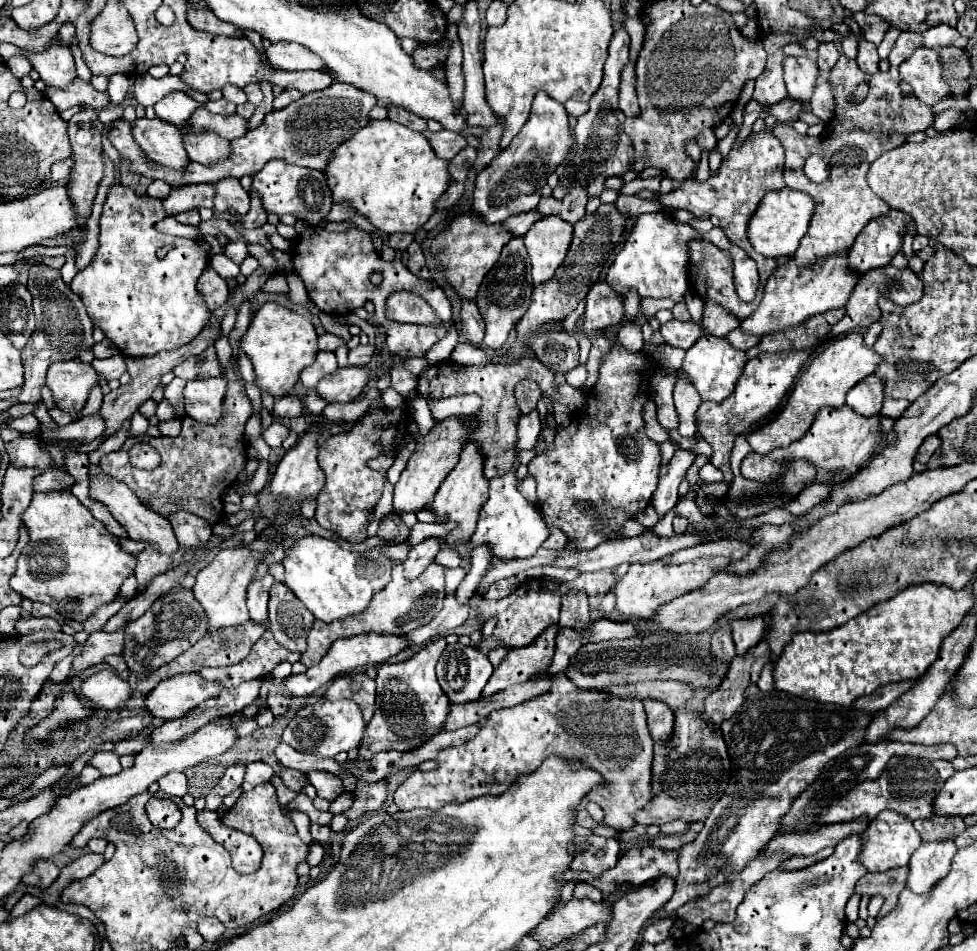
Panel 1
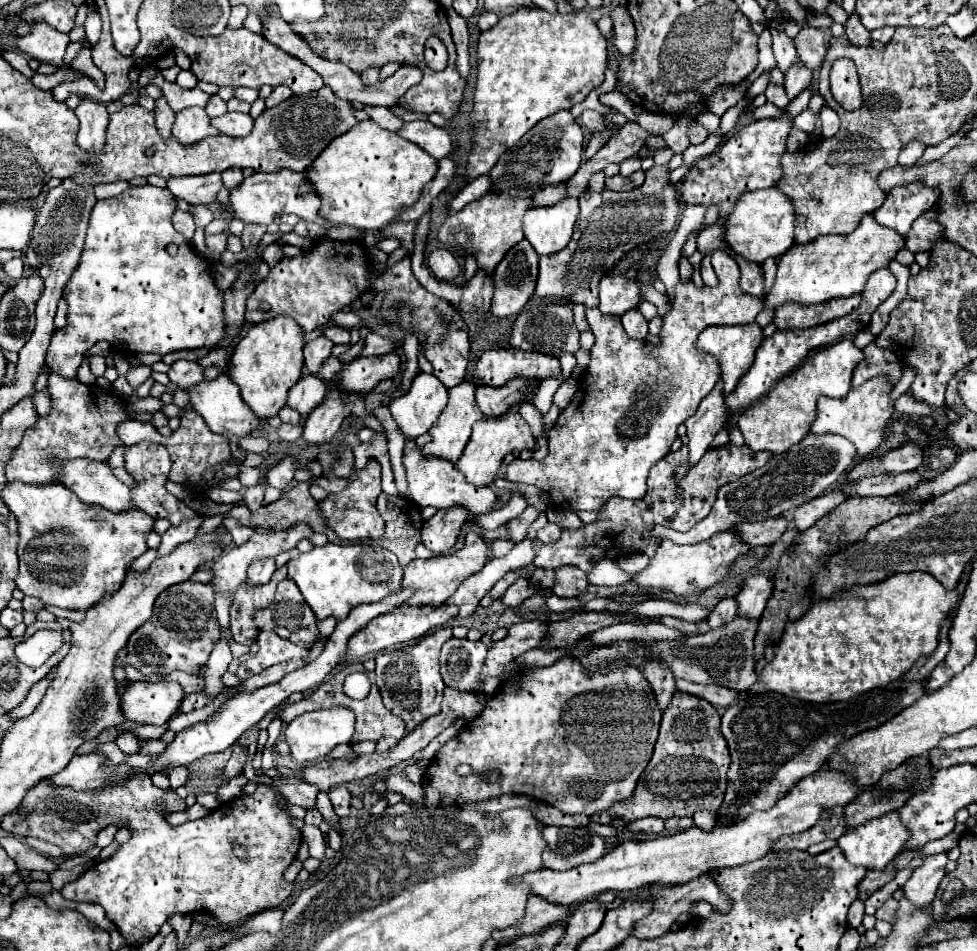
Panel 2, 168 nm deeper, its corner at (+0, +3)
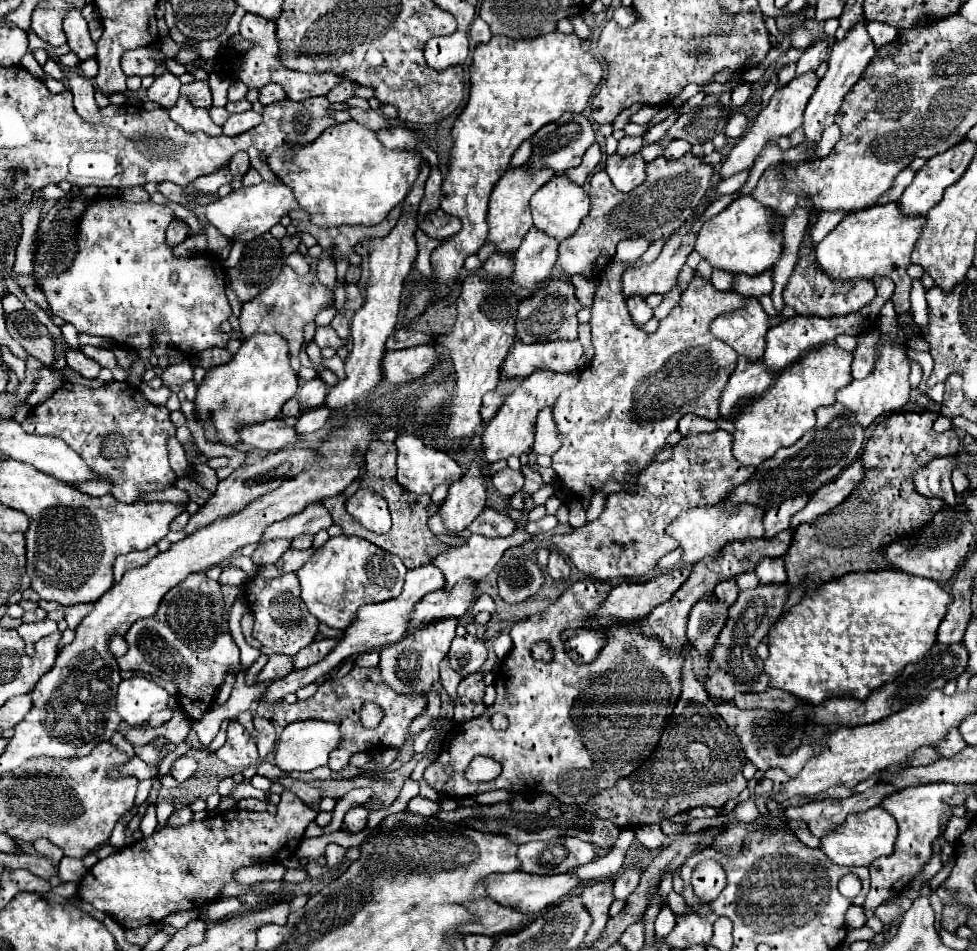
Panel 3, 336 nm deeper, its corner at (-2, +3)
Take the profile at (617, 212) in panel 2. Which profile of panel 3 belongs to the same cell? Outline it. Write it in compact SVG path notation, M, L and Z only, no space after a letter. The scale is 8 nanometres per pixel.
M690 152L678 160L658 156L654 162L646 164L646 180L628 194L618 192L604 170L596 172L588 188L588 196L592 200L590 214L580 222L580 228L558 246L556 266L568 278L582 274L586 280L596 282L602 270L612 262L620 240L668 240L696 214L698 202L708 192L712 172L712 166L704 164Z

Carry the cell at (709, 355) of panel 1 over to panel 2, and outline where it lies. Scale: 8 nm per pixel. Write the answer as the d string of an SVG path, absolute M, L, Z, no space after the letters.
M756 322L742 326L708 326L698 336L698 348L716 356L720 362L726 394L736 388L738 380L752 366L762 338L762 328L756 326Z

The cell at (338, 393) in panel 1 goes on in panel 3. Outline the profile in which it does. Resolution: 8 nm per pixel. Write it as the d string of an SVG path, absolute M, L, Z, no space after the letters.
M414 346L406 350L390 350L382 360L382 376L390 384L404 384L426 374L428 366L438 362L440 356L432 346Z

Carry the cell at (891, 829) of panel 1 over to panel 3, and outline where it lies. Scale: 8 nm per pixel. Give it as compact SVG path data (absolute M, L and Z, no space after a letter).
M870 808L862 814L850 814L838 830L826 838L820 839L822 852L840 866L870 866L872 860L880 856L890 856L894 852L894 842L898 838L896 820L882 808Z

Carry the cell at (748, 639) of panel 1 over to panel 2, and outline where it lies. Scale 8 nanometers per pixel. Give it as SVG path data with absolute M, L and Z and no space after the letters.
M752 574L750 578L746 578L744 590L736 598L738 600L738 612L748 614L748 618L758 618L770 596L772 596L772 574Z

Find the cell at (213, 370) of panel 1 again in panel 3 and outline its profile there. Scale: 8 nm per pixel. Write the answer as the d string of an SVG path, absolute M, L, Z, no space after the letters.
M182 362L182 364L176 364L176 366L170 366L168 370L162 372L162 380L164 384L178 384L182 386L184 382L190 382L192 380L192 364L190 362Z

